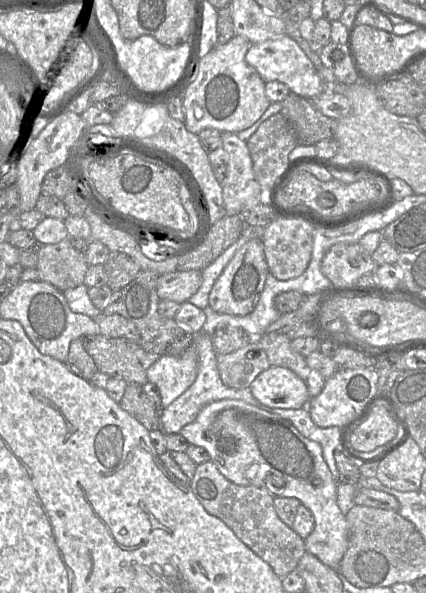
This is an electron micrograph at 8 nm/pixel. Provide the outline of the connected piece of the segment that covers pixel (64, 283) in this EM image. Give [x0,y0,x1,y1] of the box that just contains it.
[36,237,89,292]

